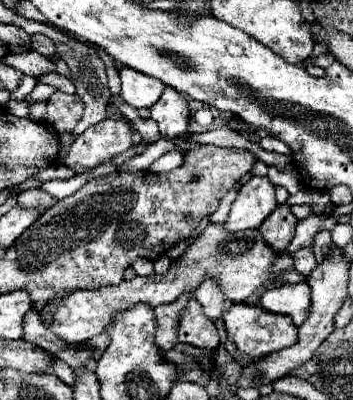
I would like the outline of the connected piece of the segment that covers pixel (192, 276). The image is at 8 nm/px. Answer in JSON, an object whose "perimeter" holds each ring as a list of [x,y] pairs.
{"perimeter":[[[209,225],[201,235],[199,241],[195,241],[181,257],[177,257],[169,271],[165,275],[149,275],[149,277],[135,277],[131,281],[123,281],[113,287],[103,287],[95,291],[75,291],[67,297],[61,297],[59,301],[53,301],[51,305],[43,307],[43,313],[39,313],[43,325],[51,329],[55,335],[63,337],[71,343],[81,343],[91,339],[93,335],[103,333],[107,325],[115,321],[115,317],[139,303],[157,307],[163,303],[173,303],[185,293],[193,293],[205,277],[209,277],[213,283],[217,283],[223,293],[233,301],[241,303],[249,295],[253,295],[265,281],[269,279],[281,279],[285,283],[299,283],[305,281],[303,275],[299,275],[295,269],[289,273],[275,275],[271,273],[271,265],[275,261],[277,253],[267,247],[267,243],[259,237],[257,229],[239,231],[235,235],[227,233],[221,225]]]}

